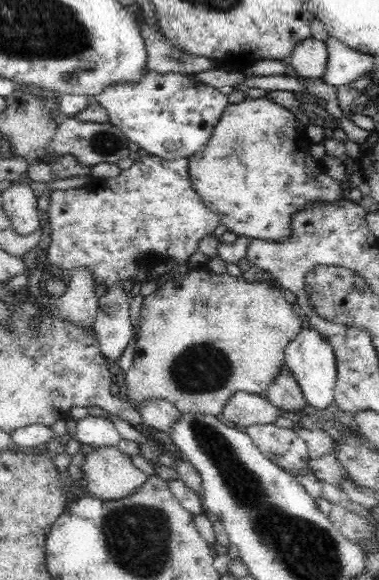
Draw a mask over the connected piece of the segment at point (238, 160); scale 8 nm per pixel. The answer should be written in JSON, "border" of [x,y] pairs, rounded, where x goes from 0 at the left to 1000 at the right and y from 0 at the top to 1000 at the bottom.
{"border":[[[699,167],[668,172],[649,169],[631,179],[599,181],[599,188],[588,191],[588,198],[583,198],[578,212],[567,216],[567,226],[562,226],[562,233],[557,234],[557,240],[551,240],[546,253],[541,253],[530,264],[520,264],[520,267],[499,271],[504,316],[512,319],[515,328],[520,328],[520,333],[533,340],[546,359],[578,372],[583,386],[588,384],[588,388],[599,391],[602,398],[612,398],[625,407],[652,407],[668,414],[689,410],[697,414],[736,416],[763,409],[763,403],[768,403],[765,378],[781,364],[810,357],[826,348],[873,350],[916,336],[916,333],[902,329],[897,312],[865,305],[850,291],[847,279],[831,276],[831,272],[815,266],[815,255],[826,247],[831,233],[789,226],[781,221],[781,212],[784,205],[778,198],[757,186],[734,183],[723,176],[704,172]]]}

